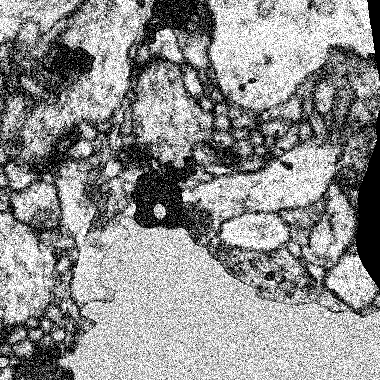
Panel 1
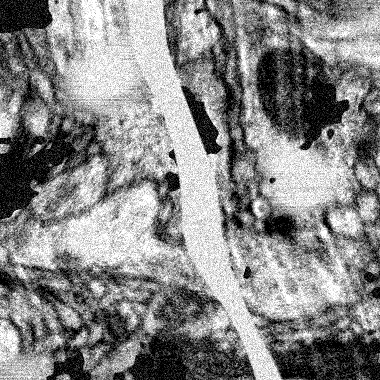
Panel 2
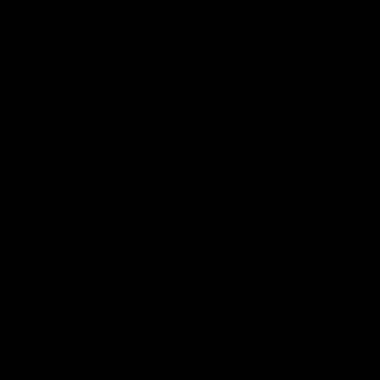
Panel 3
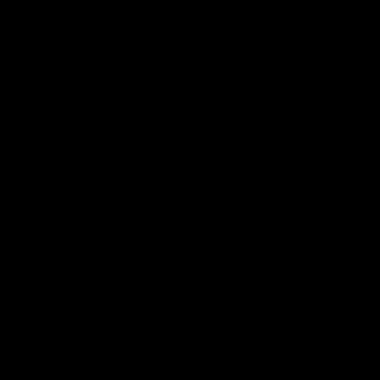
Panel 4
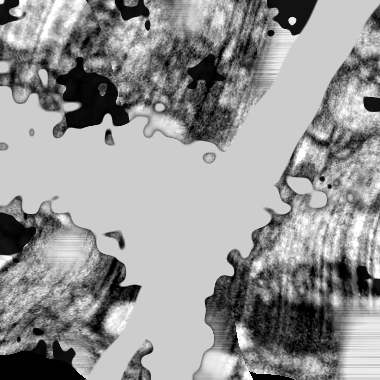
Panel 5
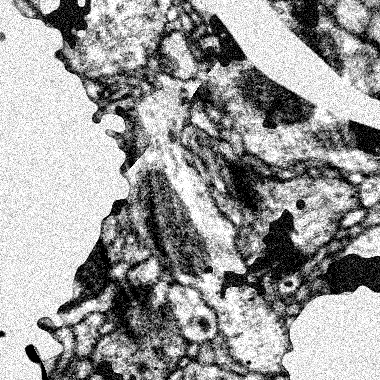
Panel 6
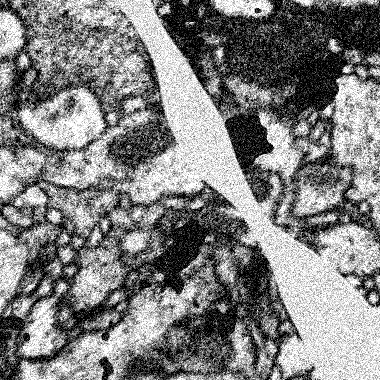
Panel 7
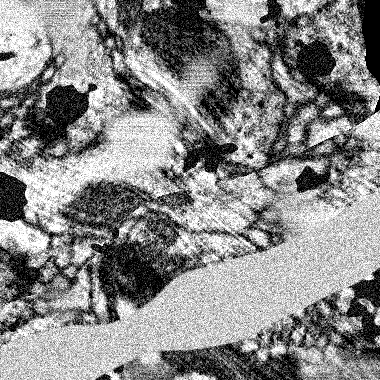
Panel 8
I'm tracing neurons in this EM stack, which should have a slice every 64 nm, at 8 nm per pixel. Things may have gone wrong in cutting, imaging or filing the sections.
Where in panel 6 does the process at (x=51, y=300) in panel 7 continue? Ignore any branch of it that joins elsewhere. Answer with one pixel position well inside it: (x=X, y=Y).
(x=375, y=187)

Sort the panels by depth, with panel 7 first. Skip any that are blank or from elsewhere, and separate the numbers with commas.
7, 5, 1, 6, 8, 2

